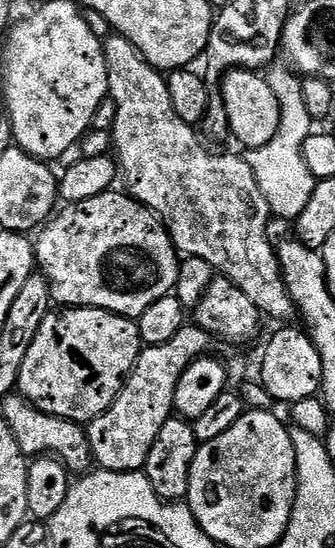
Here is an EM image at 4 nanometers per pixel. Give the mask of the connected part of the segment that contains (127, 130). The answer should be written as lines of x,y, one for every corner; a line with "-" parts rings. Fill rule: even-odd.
115,33
109,34
109,36
109,39
105,38
103,40
103,44
110,103
116,106
116,116
112,119
112,143
116,146
114,158
119,174
122,176
122,183
124,179
125,185
123,184
123,186
126,188
127,194
131,195
133,199
137,199
142,206
148,208
153,215
159,218
160,222
164,224
164,228
168,231
172,244
176,246
176,250
181,256
193,255
194,257
202,257
202,261
206,261
212,266
213,272
225,275
230,281
234,281
234,285
238,285
238,289
242,289
242,293
246,293
246,297
250,297
250,301
254,301
254,305
259,309
261,316
268,318
269,315
272,319
284,319
280,321
295,320
292,318
297,318
298,315
296,302
286,289
286,281
280,268
280,257
277,248
274,246
274,243
272,247
272,239
268,236
270,212
266,205
266,197
262,197
262,189
258,189
258,181
254,177
254,169
250,169
247,158
230,156
225,153
215,155
214,152
208,151
209,144
202,138
201,132
193,124
182,121
182,117
178,117
178,113
174,113
174,101
170,101
170,89
168,88
167,78
157,71
155,67
149,65
142,57
140,50
134,45
130,45
130,41
126,41
126,37

